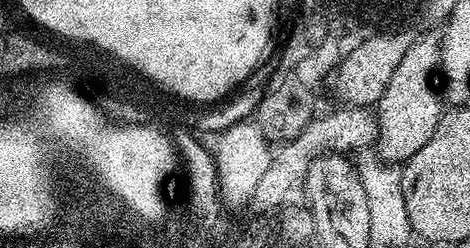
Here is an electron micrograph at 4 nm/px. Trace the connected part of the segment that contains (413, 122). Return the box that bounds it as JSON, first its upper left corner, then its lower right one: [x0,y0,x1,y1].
[377,36,445,162]

